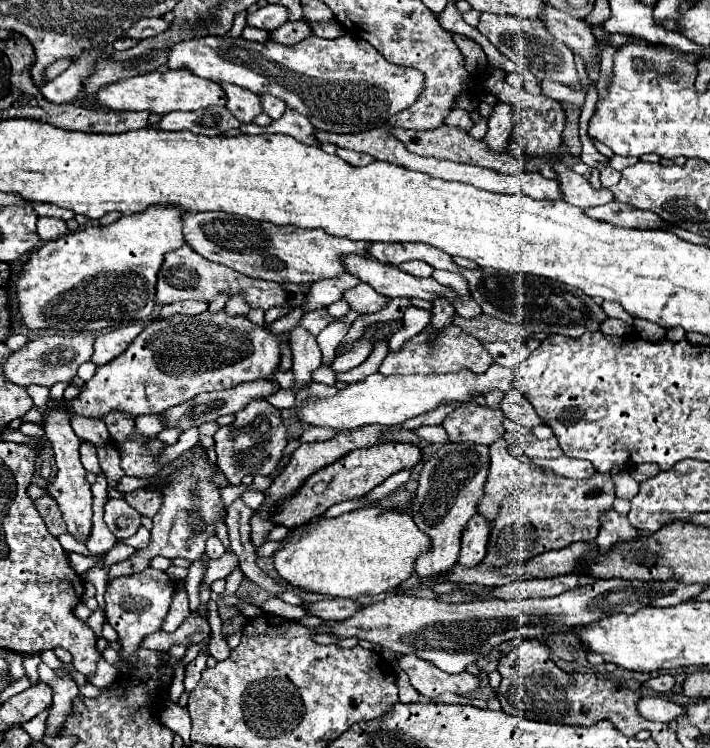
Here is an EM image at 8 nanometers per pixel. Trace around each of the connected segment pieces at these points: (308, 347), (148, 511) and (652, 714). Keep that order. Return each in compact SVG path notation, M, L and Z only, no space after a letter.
M301 325L293 327L289 333L289 345L293 351L293 373L297 387L305 387L311 381L311 371L321 367L321 349L311 333Z
M135 489L131 493L125 493L125 501L135 507L143 517L153 517L161 507L161 495L149 489Z
M641 697L637 709L641 717L649 721L661 721L661 723L675 723L675 719L683 713L681 705L661 697Z

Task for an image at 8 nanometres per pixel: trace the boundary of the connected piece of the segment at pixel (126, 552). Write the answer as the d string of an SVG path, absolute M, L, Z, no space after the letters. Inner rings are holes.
M115 545L115 547L107 553L107 557L101 561L101 567L103 567L103 565L113 565L115 561L123 561L123 559L127 559L129 555L135 555L135 551L137 551L137 549L133 549L133 547L129 547L129 545Z

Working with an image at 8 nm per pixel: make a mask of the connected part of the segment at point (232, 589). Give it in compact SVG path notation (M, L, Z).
M240 568L234 569L226 578L226 587L225 592L223 593L224 596L232 596L235 595L240 583L244 578L244 574Z

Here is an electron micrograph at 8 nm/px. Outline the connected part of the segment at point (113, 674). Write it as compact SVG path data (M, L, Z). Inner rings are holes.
M99 659L97 671L91 677L87 677L87 681L95 687L109 687L115 683L115 679L117 679L117 669L109 665L105 659Z

